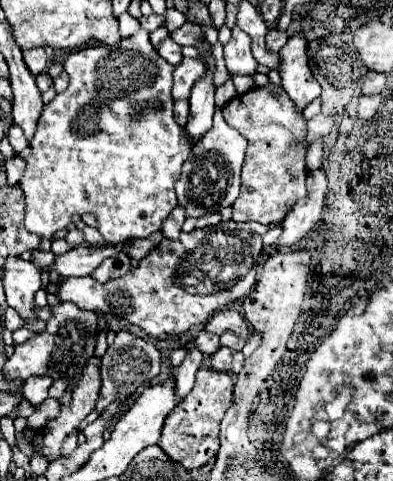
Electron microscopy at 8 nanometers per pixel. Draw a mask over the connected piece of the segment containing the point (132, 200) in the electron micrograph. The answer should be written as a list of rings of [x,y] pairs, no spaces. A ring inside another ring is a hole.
[[[143,28],[127,38],[119,40],[115,48],[93,46],[73,52],[63,70],[69,72],[69,86],[45,104],[37,132],[31,140],[33,152],[27,156],[27,168],[21,178],[21,188],[27,200],[25,226],[29,232],[41,234],[43,242],[39,252],[51,250],[51,236],[57,230],[69,226],[73,214],[91,212],[97,218],[97,228],[109,244],[123,242],[127,238],[147,238],[157,232],[169,212],[177,206],[175,180],[181,174],[183,162],[191,154],[191,142],[183,136],[183,128],[173,118],[173,70],[175,66],[163,60],[149,42],[149,32]],[[85,108],[88,121],[83,119],[83,131],[71,132],[75,116]]]

